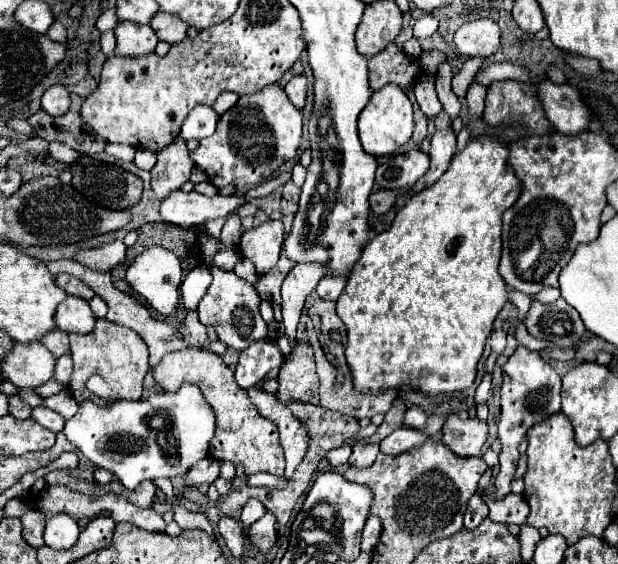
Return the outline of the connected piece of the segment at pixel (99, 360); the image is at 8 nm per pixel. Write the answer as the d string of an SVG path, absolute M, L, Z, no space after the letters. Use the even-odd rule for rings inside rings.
M99 319L95 329L87 335L69 335L71 341L71 357L73 357L73 379L69 385L71 397L81 403L85 399L93 399L93 393L87 391L85 383L91 375L101 375L115 391L117 399L141 399L143 391L143 379L149 371L147 365L147 345L137 337L135 331L127 327L119 327L115 323L109 323L107 319Z

